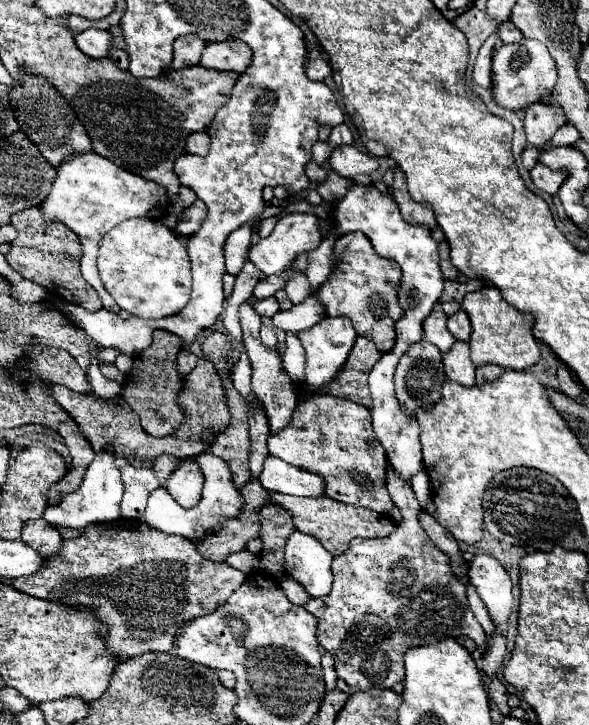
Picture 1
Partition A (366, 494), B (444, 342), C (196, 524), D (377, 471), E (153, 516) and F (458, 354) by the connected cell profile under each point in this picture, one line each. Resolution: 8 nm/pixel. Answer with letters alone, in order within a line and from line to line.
A D
B
C E
F

